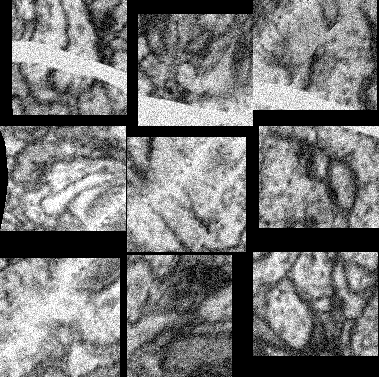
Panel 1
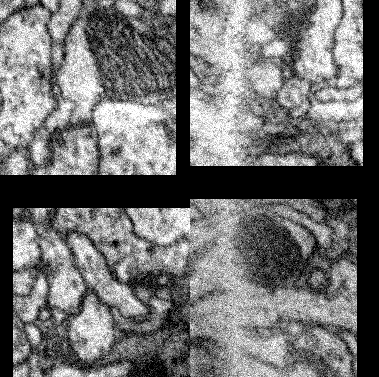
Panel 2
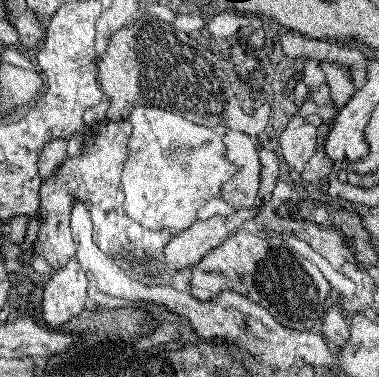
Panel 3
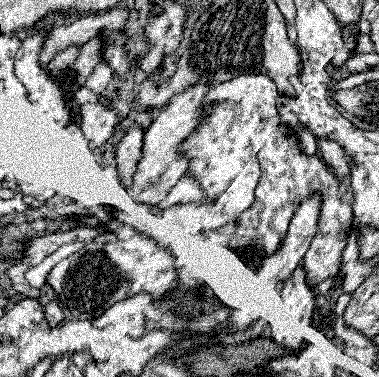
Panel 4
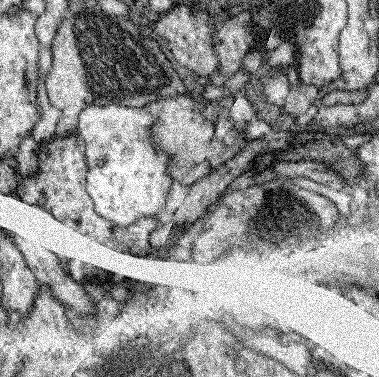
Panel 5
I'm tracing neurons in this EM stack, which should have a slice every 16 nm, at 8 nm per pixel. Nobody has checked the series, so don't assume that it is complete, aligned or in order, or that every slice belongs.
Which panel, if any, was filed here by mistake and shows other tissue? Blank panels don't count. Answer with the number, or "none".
none

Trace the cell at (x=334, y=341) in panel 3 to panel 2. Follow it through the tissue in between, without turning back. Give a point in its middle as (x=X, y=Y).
(x=318, y=280)

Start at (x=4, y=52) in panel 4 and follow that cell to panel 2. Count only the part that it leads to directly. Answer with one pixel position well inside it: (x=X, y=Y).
(x=353, y=52)

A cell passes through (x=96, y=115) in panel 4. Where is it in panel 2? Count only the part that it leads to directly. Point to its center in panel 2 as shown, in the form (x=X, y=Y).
(x=266, y=76)

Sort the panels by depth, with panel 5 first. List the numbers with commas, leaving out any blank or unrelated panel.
5, 2, 4, 1, 3

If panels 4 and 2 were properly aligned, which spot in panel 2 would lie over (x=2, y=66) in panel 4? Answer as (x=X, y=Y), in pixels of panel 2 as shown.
(x=354, y=2)

